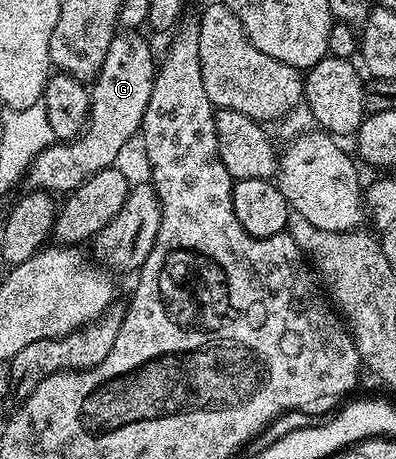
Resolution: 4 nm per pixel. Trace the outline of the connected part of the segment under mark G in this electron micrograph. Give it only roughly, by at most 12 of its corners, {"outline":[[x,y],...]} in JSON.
{"outline":[[135,30],[109,42],[82,132],[26,187],[66,194],[140,135],[157,71]]}

